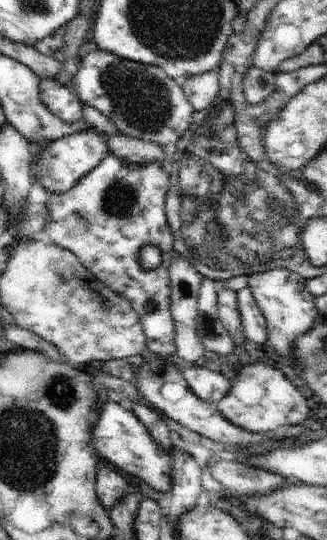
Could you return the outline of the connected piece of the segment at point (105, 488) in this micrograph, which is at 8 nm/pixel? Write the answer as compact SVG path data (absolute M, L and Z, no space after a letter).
M101 463L96 474L95 490L105 510L110 511L125 496L128 489L133 488L123 475L111 470L107 464Z

